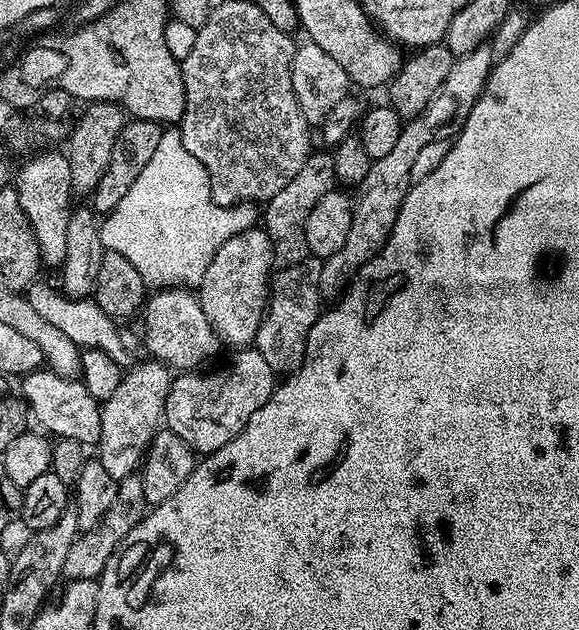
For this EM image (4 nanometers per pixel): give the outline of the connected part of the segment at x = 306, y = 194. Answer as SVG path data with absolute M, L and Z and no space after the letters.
M315 151L305 159L305 167L301 167L301 171L297 171L297 175L293 175L293 179L289 179L289 183L266 202L264 209L267 210L264 213L262 210L261 221L275 243L276 258L284 266L295 265L309 256L305 243L305 219L309 219L309 211L313 211L313 207L317 207L317 203L321 203L325 194L332 192L336 185L332 154Z

